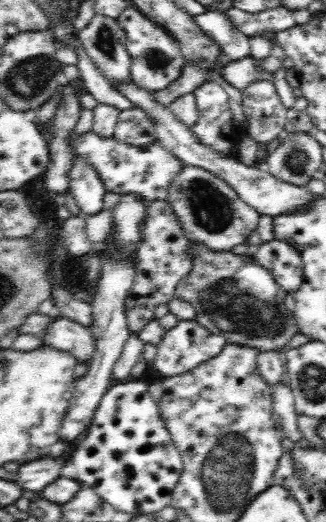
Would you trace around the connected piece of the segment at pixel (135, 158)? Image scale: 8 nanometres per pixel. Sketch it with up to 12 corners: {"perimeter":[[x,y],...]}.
{"perimeter":[[77,137],[74,156],[108,192],[168,200],[184,167],[158,140],[139,149]]}

